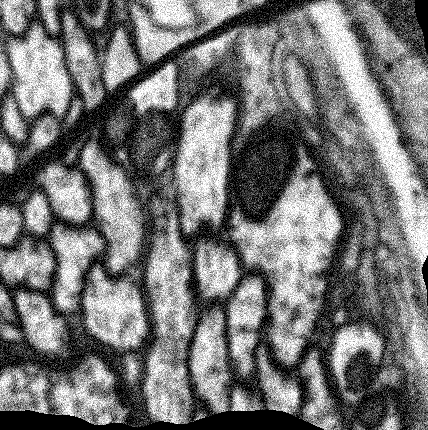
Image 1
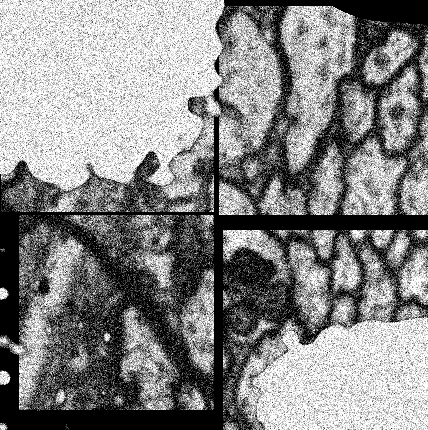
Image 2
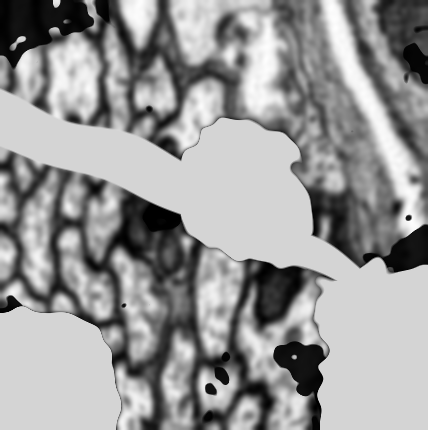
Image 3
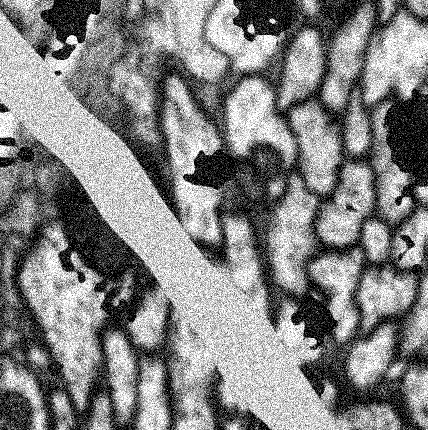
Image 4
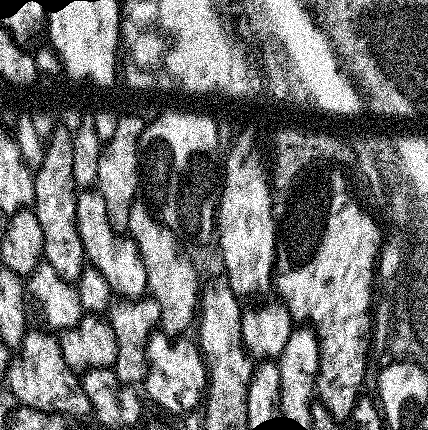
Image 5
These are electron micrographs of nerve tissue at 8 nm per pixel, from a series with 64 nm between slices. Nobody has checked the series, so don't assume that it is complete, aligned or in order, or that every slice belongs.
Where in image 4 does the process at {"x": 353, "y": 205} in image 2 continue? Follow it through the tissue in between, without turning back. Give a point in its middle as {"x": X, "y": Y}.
{"x": 399, "y": 56}

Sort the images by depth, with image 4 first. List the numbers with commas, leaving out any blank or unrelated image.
4, 1, 5, 3, 2

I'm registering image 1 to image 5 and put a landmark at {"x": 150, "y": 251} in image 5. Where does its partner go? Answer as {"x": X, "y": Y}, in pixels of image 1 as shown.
{"x": 101, "y": 194}

